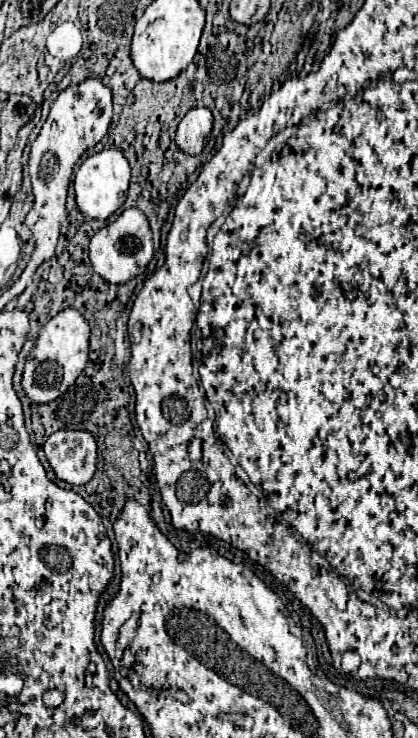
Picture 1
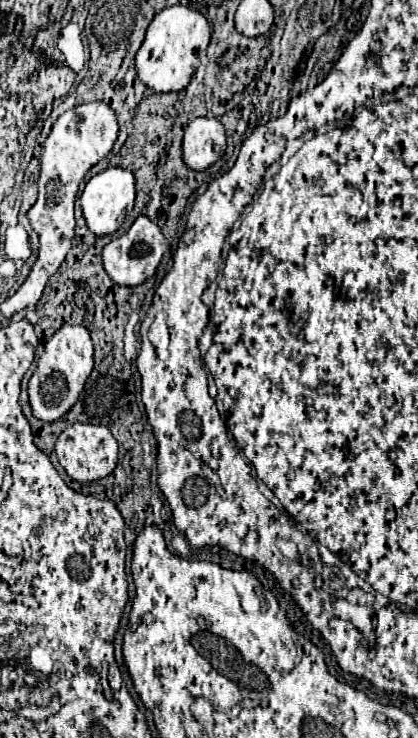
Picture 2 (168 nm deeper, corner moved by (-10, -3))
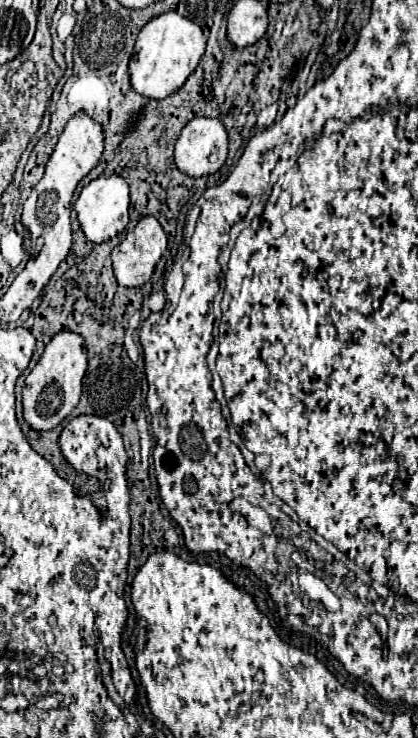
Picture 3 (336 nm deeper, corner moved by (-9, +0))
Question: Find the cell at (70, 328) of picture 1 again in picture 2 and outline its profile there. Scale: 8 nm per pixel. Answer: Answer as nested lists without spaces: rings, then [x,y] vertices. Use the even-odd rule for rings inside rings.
[[[62,325],[46,343],[42,357],[38,359],[38,367],[28,381],[28,397],[30,407],[36,419],[52,423],[64,417],[70,407],[76,403],[78,395],[84,389],[84,383],[94,367],[92,359],[92,339],[84,325]]]

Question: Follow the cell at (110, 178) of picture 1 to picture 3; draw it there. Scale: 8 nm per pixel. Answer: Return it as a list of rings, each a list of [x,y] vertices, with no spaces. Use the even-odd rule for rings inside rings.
[[[99,176],[81,190],[75,202],[75,210],[87,240],[99,244],[109,238],[115,238],[121,230],[125,230],[129,222],[129,184],[123,176]]]

